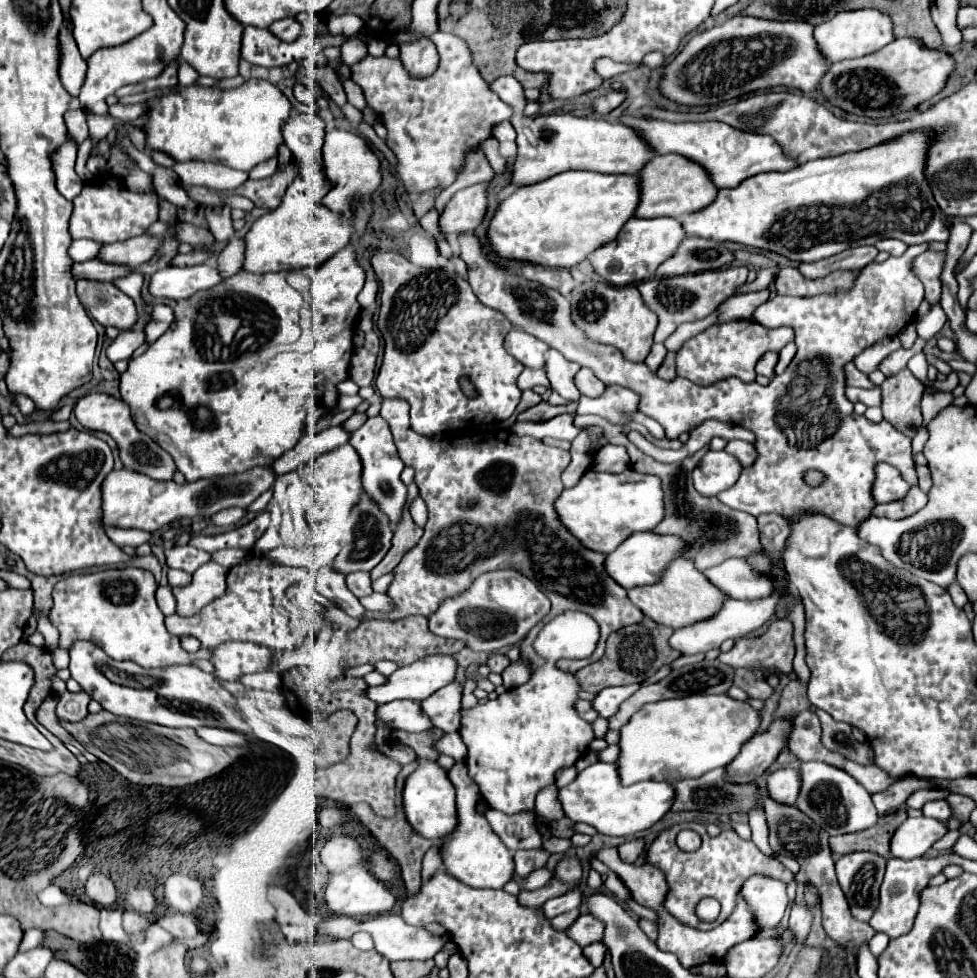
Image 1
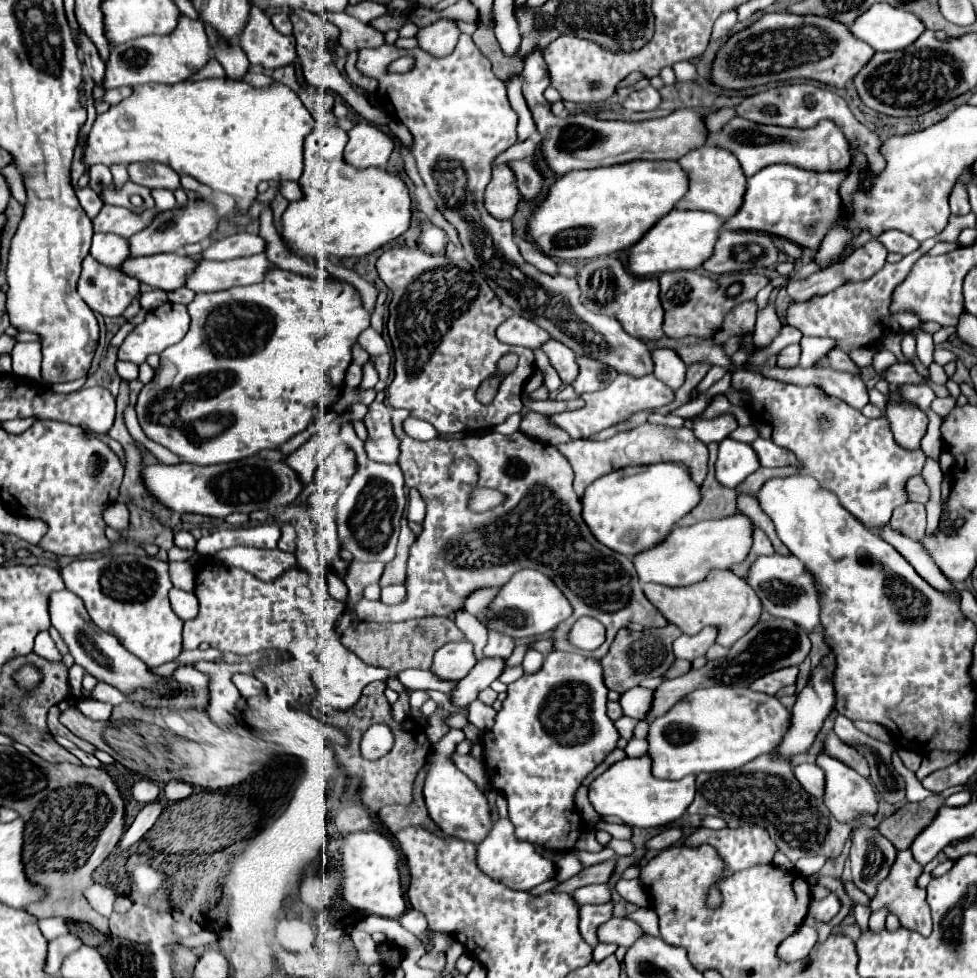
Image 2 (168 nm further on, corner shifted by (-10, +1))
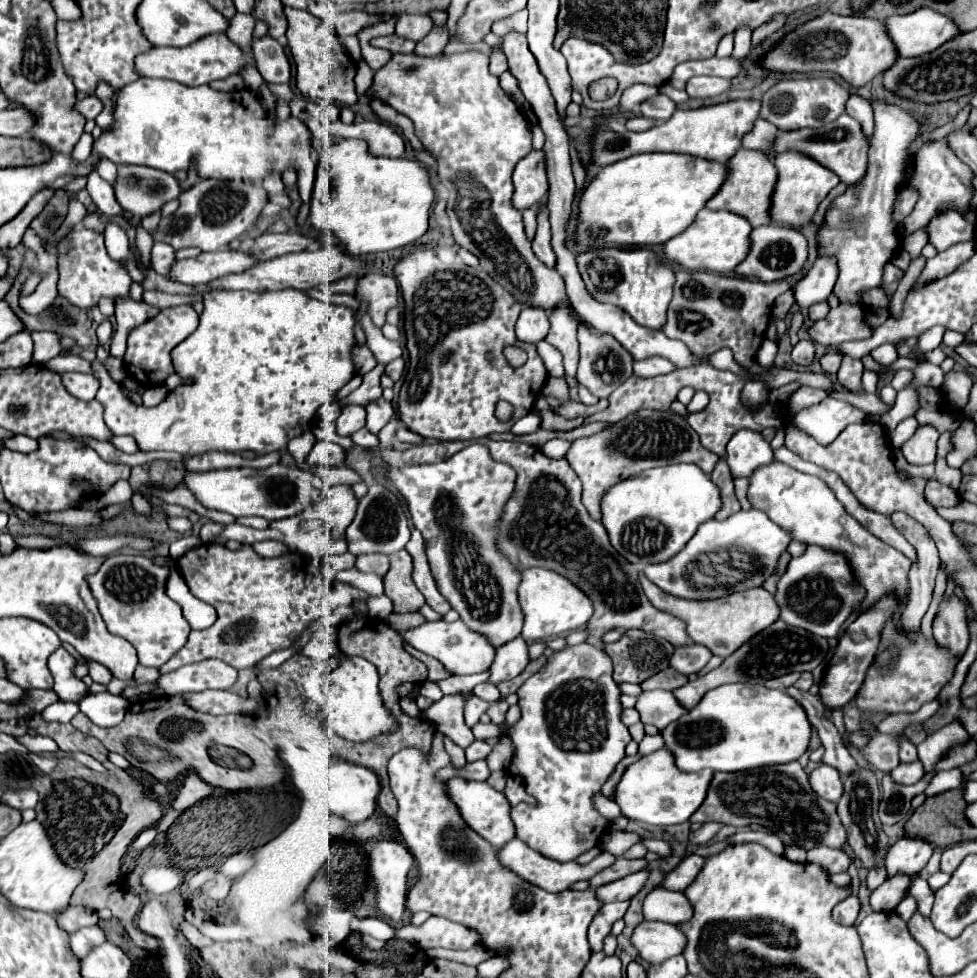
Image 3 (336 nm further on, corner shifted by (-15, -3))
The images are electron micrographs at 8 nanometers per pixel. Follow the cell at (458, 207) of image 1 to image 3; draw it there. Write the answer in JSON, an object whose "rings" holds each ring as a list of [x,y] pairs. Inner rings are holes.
{"rings":[[[542,150],[530,152],[516,164],[516,170],[512,172],[512,184],[514,184],[512,206],[516,206],[516,210],[530,208],[548,194]]]}

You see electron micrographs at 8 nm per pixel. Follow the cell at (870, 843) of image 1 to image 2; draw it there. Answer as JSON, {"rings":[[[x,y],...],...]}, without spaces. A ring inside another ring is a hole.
{"rings":[[[933,794],[923,802],[915,802],[915,804],[907,802],[893,816],[885,818],[879,824],[879,832],[885,838],[889,838],[897,850],[905,850],[933,822],[933,818],[937,816],[943,804],[945,804],[945,796],[939,794]]]}

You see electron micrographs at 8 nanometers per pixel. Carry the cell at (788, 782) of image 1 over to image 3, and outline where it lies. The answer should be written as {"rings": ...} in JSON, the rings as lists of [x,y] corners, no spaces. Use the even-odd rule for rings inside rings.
{"rings":[[[820,764],[818,768],[812,770],[810,786],[818,796],[822,796],[830,802],[838,802],[838,798],[842,796],[840,774],[832,766],[826,766],[826,764]]]}

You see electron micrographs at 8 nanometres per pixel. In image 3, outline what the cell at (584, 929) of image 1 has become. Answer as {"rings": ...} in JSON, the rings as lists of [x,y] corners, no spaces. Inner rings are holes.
{"rings":[[[648,920],[640,922],[634,928],[630,942],[646,962],[662,962],[670,956],[682,954],[686,946],[684,934],[674,924]]]}

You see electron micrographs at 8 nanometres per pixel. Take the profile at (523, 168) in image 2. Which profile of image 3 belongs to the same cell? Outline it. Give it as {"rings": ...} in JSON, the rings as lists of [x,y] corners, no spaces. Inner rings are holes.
{"rings":[[[546,198],[538,202],[538,232],[536,238],[532,240],[532,250],[534,254],[550,268],[556,268],[556,254],[550,246],[550,222],[548,222],[548,210],[546,210]]]}

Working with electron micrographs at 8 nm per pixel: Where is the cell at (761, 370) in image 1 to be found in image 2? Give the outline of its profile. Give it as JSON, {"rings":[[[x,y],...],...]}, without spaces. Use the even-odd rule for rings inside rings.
{"rings":[[[791,344],[787,348],[783,348],[777,356],[779,366],[797,366],[799,364],[799,356],[801,356],[801,348],[799,344]]]}

